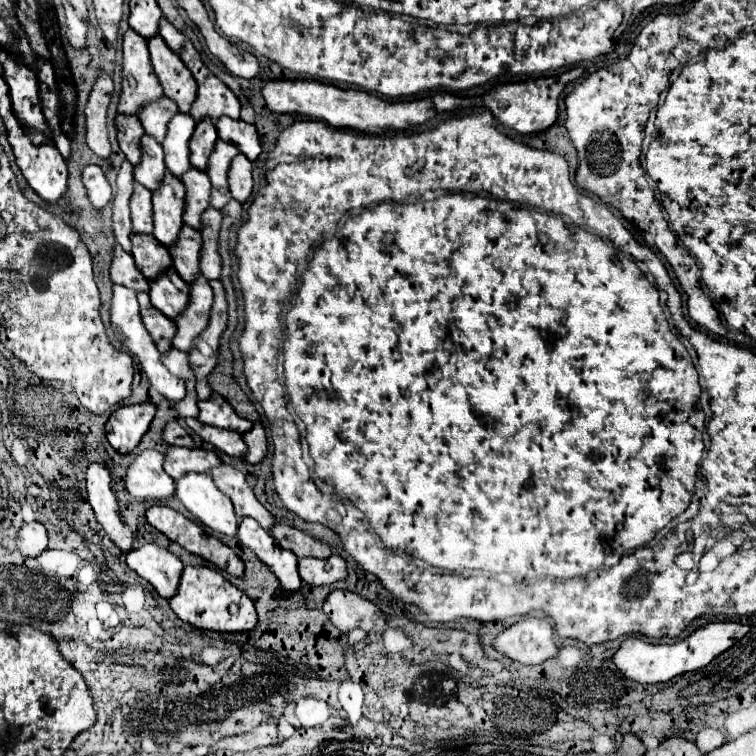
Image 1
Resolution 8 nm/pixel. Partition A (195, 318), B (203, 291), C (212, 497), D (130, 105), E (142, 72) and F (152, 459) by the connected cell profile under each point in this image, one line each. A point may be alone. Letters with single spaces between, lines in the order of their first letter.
A B
C
D E
F

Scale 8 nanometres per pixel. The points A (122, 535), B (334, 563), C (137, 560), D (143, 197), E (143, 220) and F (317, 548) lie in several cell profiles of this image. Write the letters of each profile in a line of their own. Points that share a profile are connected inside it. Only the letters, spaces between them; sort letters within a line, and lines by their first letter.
A
B
C
D E
F

